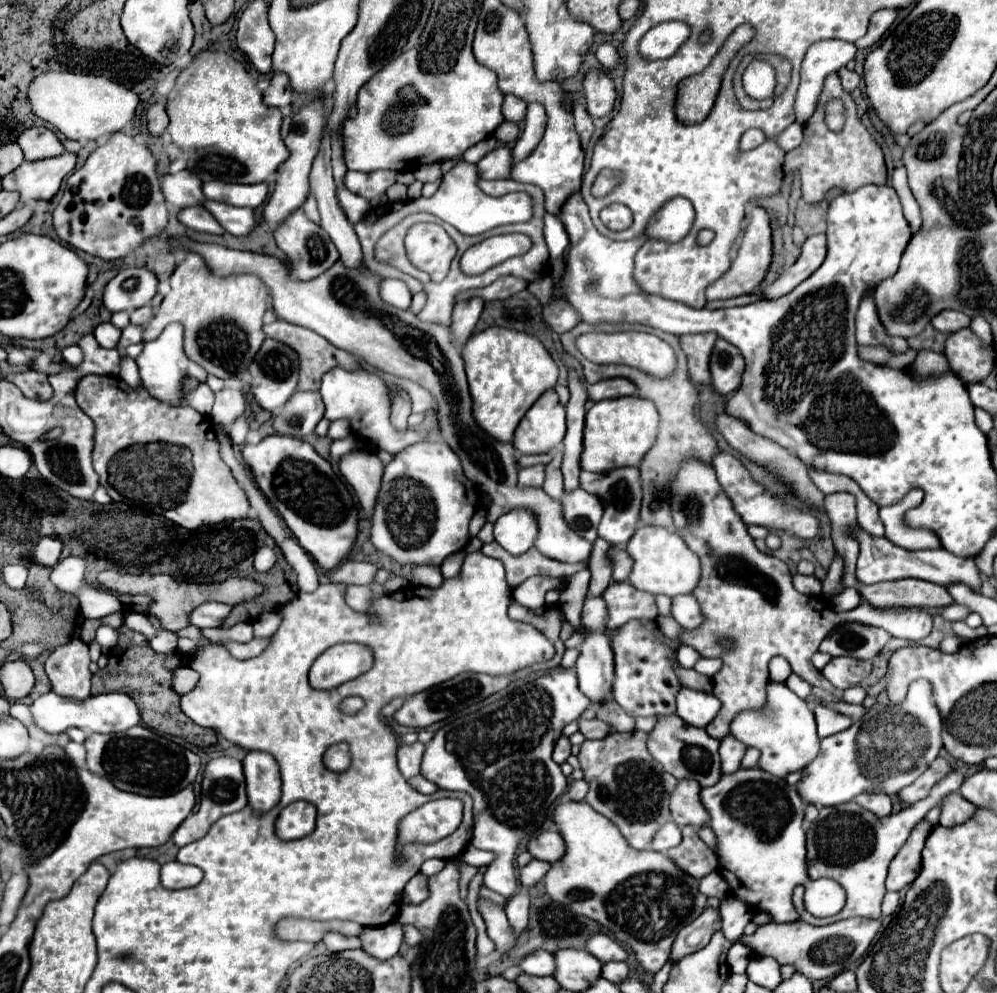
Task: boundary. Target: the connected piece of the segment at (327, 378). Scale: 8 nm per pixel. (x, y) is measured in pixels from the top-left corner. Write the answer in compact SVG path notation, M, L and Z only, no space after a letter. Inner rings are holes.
M331 369L323 375L321 383L321 397L325 403L325 419L337 421L347 419L351 423L351 431L357 439L365 439L369 443L375 443L379 449L395 455L401 449L424 440L427 435L412 430L399 432L391 427L389 423L389 411L391 411L391 389L389 385L375 373L367 373L363 369L347 371L347 369Z

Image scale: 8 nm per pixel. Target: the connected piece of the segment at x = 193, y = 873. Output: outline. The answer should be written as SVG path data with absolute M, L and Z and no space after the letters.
M169 861L161 865L161 885L165 889L195 887L201 879L203 879L203 871L195 865L183 865L179 861Z

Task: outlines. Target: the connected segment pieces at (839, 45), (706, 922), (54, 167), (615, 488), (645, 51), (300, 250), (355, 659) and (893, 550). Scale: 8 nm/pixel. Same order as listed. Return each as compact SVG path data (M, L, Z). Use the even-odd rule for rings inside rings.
M825 39L813 43L807 49L801 65L801 85L795 101L795 113L799 123L805 123L813 115L817 95L821 95L825 77L845 67L855 57L855 53L857 47L853 43L845 43L839 39Z
M705 909L693 923L685 925L677 933L677 937L671 945L669 961L677 963L681 957L687 957L687 955L703 949L709 943L709 939L713 937L713 933L719 929L721 929L719 911L717 909Z
M63 153L59 157L41 159L33 163L21 163L19 169L3 177L5 191L19 193L19 207L23 207L29 199L51 199L59 187L63 177L75 169L77 155Z
M617 467L605 473L581 473L581 489L587 493L593 493L601 497L601 503L605 507L605 515L599 523L599 537L609 541L611 545L625 545L631 535L635 533L639 507L641 507L641 481L639 481L639 469L637 467Z
M669 21L655 25L645 33L645 37L639 41L639 53L641 57L653 61L653 59L667 59L671 57L689 37L689 25L681 21Z
M297 209L285 221L285 225L279 225L275 229L275 241L277 241L277 247L289 259L291 277L297 279L297 281L311 281L313 277L319 277L321 273L331 269L339 261L339 253L337 253L335 245L333 245L333 241L327 237L327 233L319 225L315 225L313 221L309 221L305 217L303 209Z
M339 643L317 657L309 671L309 681L317 689L331 689L363 675L371 669L371 665L373 653L369 653L369 647L357 643Z
M857 527L855 535L861 545L861 553L859 553L859 561L857 561L857 579L861 583L873 585L879 581L897 581L897 579L911 577L911 579L931 581L931 583L937 583L943 587L953 585L953 583L963 583L963 585L971 587L973 591L979 591L979 587L981 587L981 575L979 575L973 559L969 559L969 557L953 557L953 553L945 551L943 547L925 549L925 551L907 551L907 549L893 545L885 537L873 537L873 535L865 533L861 527Z

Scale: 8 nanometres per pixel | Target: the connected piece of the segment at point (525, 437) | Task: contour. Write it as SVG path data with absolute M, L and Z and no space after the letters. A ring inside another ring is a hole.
M553 389L525 413L515 429L513 447L523 455L541 455L557 449L565 437L565 407Z

